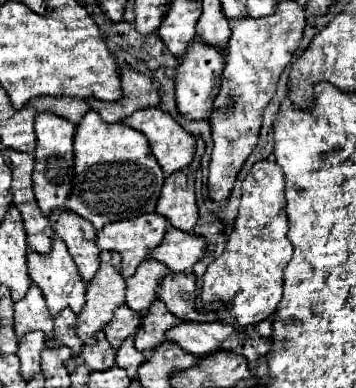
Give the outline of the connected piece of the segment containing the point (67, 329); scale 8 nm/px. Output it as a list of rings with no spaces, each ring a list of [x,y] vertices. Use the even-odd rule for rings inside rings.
[[[64,309],[54,319],[54,343],[68,345],[72,349],[74,357],[80,355],[80,351],[82,351],[82,341],[76,333],[76,321],[78,321],[78,315],[72,313],[70,309]]]

